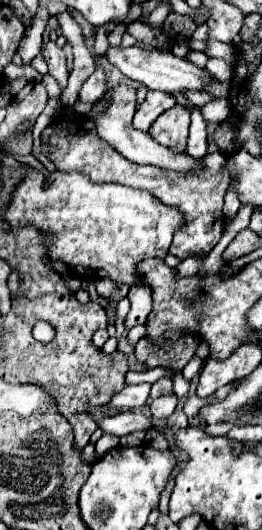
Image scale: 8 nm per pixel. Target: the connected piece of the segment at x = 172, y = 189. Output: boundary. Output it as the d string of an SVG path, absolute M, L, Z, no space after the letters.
M67 111L63 119L55 121L55 133L43 139L43 147L49 147L47 159L59 171L81 171L87 173L95 183L119 183L135 189L147 189L161 203L177 207L185 217L183 227L175 231L173 243L169 247L169 253L177 259L183 261L187 257L205 257L219 243L223 235L223 197L225 187L229 185L229 175L225 175L223 171L227 159L225 153L207 153L201 159L199 171L193 173L175 173L153 165L137 165L121 157L113 147L109 147L109 143L99 139L97 129L93 127L93 121L89 121L87 115L79 115L73 111Z

